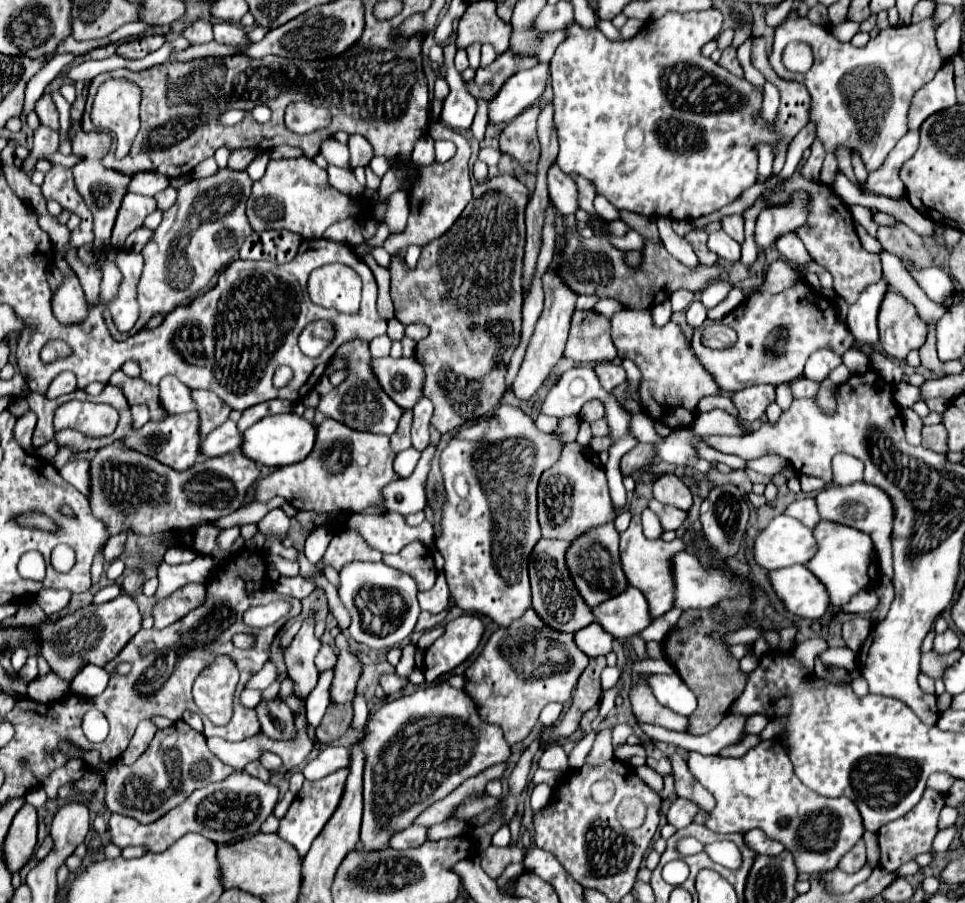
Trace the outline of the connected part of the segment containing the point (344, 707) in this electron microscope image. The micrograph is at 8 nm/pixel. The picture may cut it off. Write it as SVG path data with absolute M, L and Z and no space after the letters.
M352 701L348 703L330 703L326 709L326 715L322 717L318 729L316 729L316 737L320 743L332 743L336 739L340 739L346 729L350 727L354 709L352 709Z

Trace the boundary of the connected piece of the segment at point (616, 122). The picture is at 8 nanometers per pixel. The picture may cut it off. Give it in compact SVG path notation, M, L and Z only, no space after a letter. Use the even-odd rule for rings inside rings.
M706 9L706 11L692 11L692 13L666 13L662 19L646 23L646 27L636 33L632 39L626 41L610 41L606 39L598 27L594 29L582 29L578 23L572 23L566 27L568 39L558 47L554 59L550 61L550 75L552 75L552 87L554 87L554 123L558 129L560 139L560 151L556 157L556 163L562 167L562 171L574 169L578 175L586 177L596 187L596 195L606 197L614 207L626 209L632 213L640 213L646 217L670 217L670 219L684 219L692 221L702 215L710 215L718 211L720 207L732 203L742 191L752 187L756 183L756 141L768 141L772 147L776 147L776 129L774 123L766 123L762 115L758 113L762 109L762 91L754 89L746 79L738 79L730 75L724 67L718 67L712 59L704 57L700 53L702 45L710 39L716 39L722 29L722 13L718 9ZM636 127L644 133L644 141L640 147L632 147L630 143L630 129Z

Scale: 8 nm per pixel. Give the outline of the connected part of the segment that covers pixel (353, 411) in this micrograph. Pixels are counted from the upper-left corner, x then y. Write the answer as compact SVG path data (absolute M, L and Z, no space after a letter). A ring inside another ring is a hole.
M358 339L358 341L350 341L344 343L338 349L340 357L348 359L348 367L350 367L350 375L348 379L338 385L338 389L332 389L328 395L324 395L320 399L318 409L330 417L336 419L344 425L348 425L350 429L356 431L370 431L376 435L392 435L396 431L398 419L402 417L404 409L400 409L380 387L378 381L374 381L374 373L370 371L370 351L368 351L368 343Z

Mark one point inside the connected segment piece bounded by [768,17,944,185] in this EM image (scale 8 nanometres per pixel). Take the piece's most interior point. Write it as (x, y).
(860, 95)

